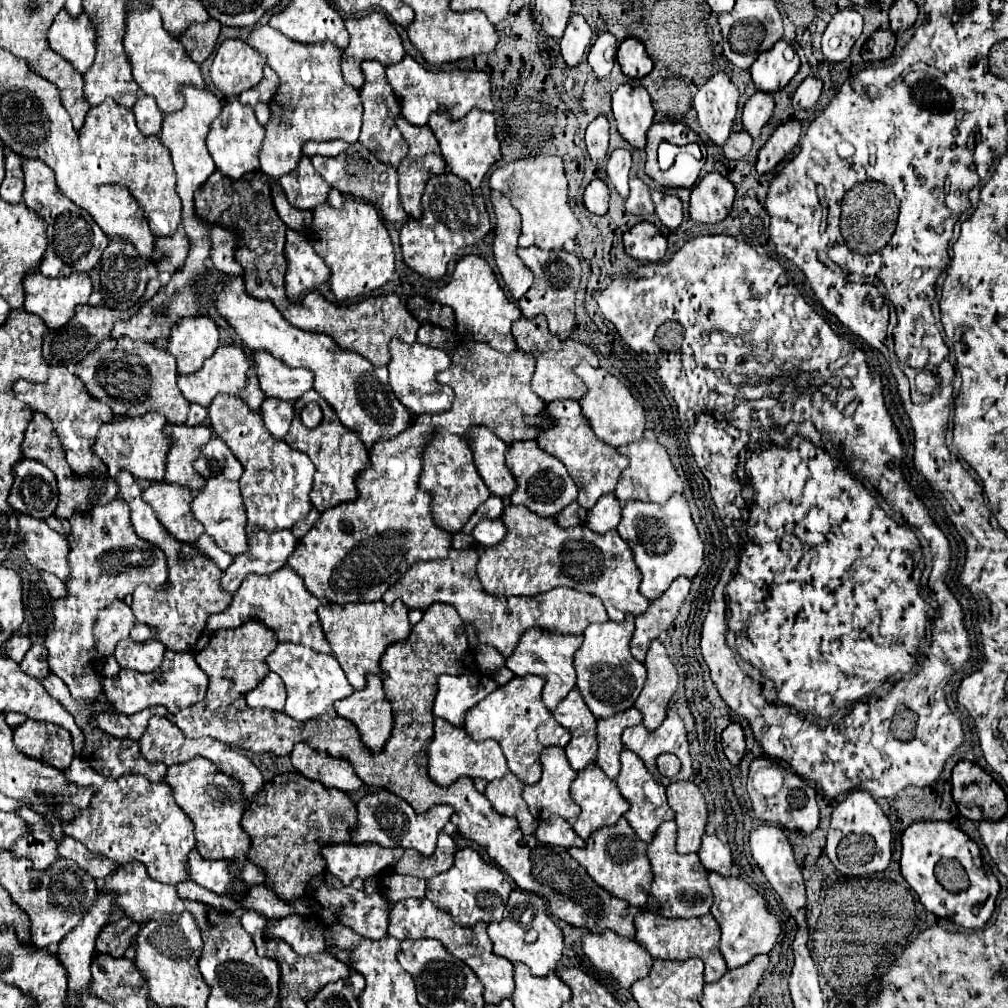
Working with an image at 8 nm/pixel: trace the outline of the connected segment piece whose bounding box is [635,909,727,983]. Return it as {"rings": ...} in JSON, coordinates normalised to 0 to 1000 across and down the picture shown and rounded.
{"rings":[[[638,902],[634,908],[630,908],[630,930],[636,938],[640,938],[640,941],[646,945],[646,949],[652,951],[684,951],[684,949],[693,949],[699,955],[699,963],[701,975],[709,975],[713,969],[717,969],[717,965],[721,963],[719,951],[715,949],[713,943],[713,918],[709,914],[709,910],[703,906],[699,910],[689,910],[689,912],[662,912],[662,910],[654,910],[652,906]]]}

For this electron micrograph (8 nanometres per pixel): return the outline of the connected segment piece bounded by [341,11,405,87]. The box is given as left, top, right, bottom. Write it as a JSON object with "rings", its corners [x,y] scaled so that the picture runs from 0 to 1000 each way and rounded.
{"rings":[[[368,11],[364,15],[360,15],[360,17],[344,17],[342,27],[344,27],[346,35],[348,35],[348,41],[346,41],[344,49],[340,49],[338,68],[340,68],[340,78],[346,84],[350,84],[350,86],[360,84],[360,72],[358,72],[356,64],[362,59],[372,59],[378,64],[388,64],[388,63],[394,63],[394,61],[400,59],[402,51],[400,51],[398,37],[394,35],[390,25],[386,23],[386,19],[378,11]]]}

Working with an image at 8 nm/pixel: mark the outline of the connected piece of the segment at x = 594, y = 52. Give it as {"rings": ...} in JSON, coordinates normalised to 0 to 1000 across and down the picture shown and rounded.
{"rings":[[[606,33],[594,35],[588,47],[584,49],[582,61],[594,78],[606,72],[608,63],[610,63],[610,53],[612,53],[612,39]]]}

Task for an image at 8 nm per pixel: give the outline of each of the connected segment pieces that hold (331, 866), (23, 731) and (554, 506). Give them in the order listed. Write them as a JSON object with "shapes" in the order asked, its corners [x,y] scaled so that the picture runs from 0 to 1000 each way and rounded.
{"shapes":[[[[336,836],[322,838],[318,842],[324,864],[330,870],[336,870],[340,878],[346,878],[350,872],[366,872],[386,860],[390,860],[400,842],[396,840],[378,840],[368,836]]],[[[27,713],[23,719],[19,719],[13,727],[13,735],[19,741],[21,747],[25,747],[31,753],[45,755],[47,759],[55,763],[64,763],[72,753],[72,737],[66,723],[45,717],[45,715],[33,715]]],[[[529,436],[507,439],[505,445],[503,445],[503,451],[501,451],[501,457],[503,457],[503,463],[507,465],[507,469],[513,477],[513,485],[507,489],[507,499],[509,501],[521,501],[537,513],[551,513],[564,499],[568,499],[572,495],[572,481],[564,473],[561,461],[553,453],[547,453],[545,449],[539,449],[531,441]]]]}

